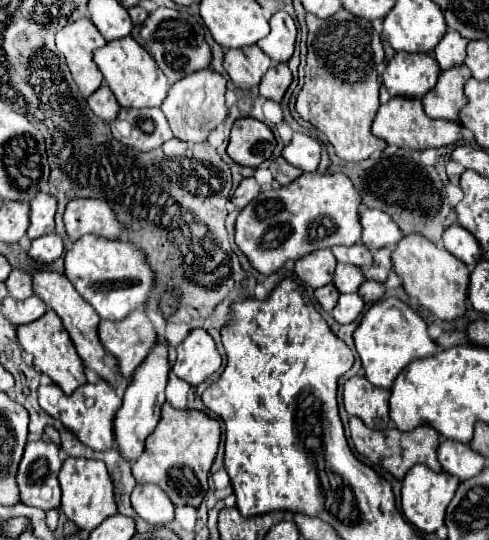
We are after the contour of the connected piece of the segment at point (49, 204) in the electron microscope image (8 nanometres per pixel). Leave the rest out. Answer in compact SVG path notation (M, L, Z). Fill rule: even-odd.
M39 192L31 200L31 226L27 230L27 236L31 240L53 232L53 228L55 228L55 210L57 210L57 200L51 194Z

